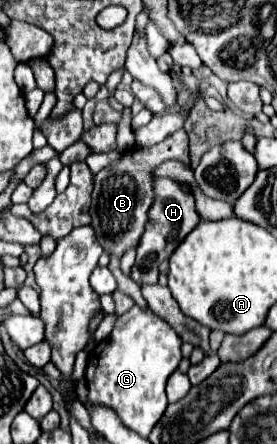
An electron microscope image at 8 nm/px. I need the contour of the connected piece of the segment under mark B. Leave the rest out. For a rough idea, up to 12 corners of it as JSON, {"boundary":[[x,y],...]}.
{"boundary":[[177,130],[127,150],[95,176],[91,218],[105,252],[123,256],[153,204],[151,170],[189,164]]}

